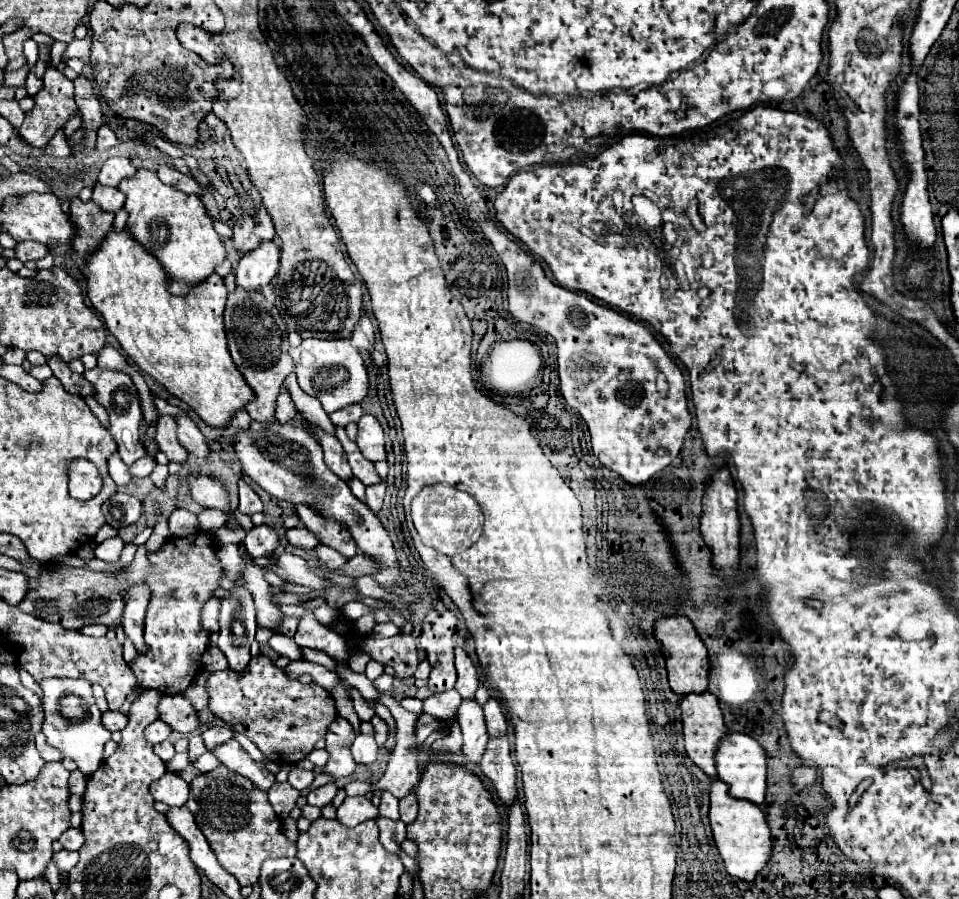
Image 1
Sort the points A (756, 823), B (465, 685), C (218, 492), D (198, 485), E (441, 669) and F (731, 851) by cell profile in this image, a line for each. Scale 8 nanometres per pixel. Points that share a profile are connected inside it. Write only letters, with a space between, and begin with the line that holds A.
A F
B
C D
E

